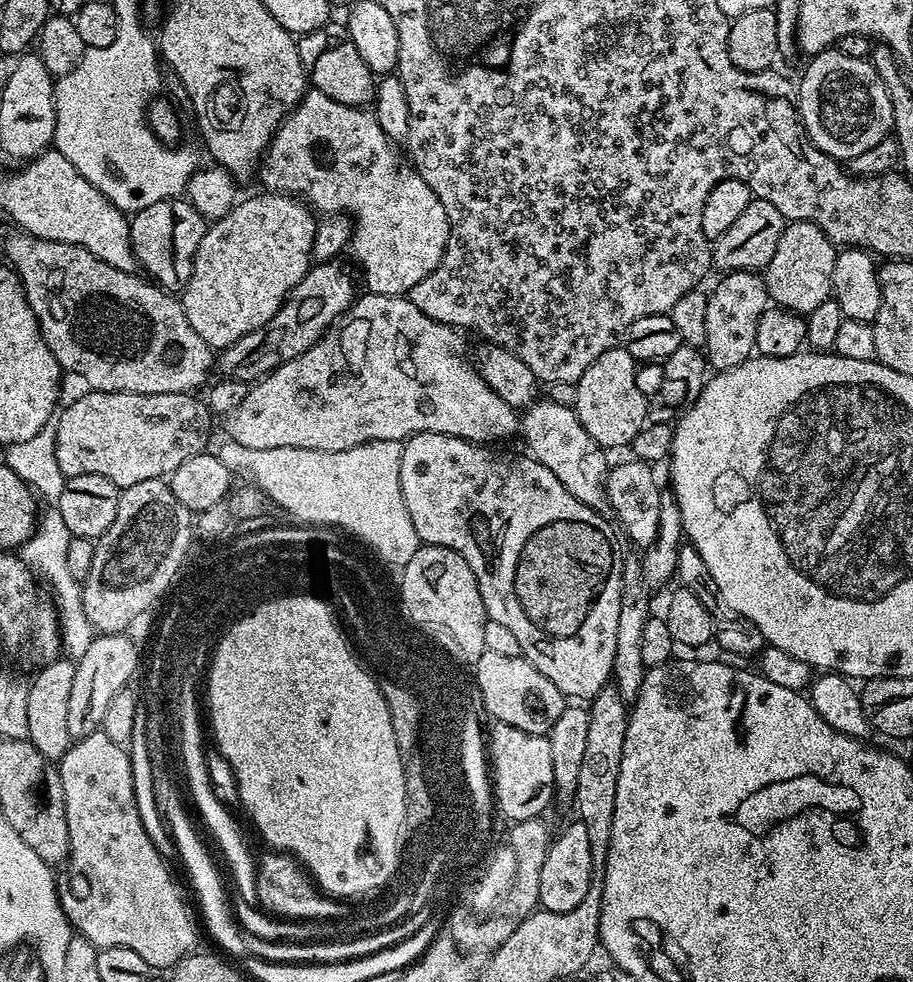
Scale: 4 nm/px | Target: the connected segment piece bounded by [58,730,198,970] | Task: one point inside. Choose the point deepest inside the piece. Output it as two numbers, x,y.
118,891

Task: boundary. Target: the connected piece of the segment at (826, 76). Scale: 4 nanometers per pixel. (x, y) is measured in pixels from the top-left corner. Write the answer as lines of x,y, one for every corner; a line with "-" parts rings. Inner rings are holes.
839,50
817,52
807,61
808,69
804,77
798,80
798,107
800,120
808,131
812,144
818,146
827,156
847,162
858,154
866,154
878,142
889,139
892,132
892,111
890,110
890,94
882,82
882,78
874,70
871,59
850,58
850,54

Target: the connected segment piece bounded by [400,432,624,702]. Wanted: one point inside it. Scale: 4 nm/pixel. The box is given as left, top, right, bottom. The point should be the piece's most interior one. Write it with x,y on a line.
550,569

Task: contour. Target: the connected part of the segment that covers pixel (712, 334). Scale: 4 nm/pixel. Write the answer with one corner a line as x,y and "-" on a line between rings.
736,271
725,273
722,279
713,289
709,291
706,306
706,344
704,352
707,363
715,371
724,371
740,365
749,359
755,351
757,328
760,316
769,307
768,291
765,290
763,277
756,272

